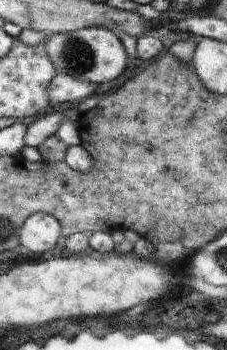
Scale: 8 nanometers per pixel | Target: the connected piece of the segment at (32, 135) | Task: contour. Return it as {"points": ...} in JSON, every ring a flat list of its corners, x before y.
{"points":[[78,108,67,109,64,111,49,111,38,119,29,122,29,131,27,132,27,146,33,146,39,149,40,145,50,137,58,135,60,127,66,121,77,122,81,119,82,112]]}

